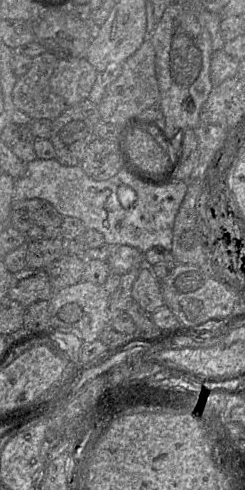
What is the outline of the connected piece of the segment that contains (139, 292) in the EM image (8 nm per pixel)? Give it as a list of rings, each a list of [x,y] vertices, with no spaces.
[[[142,266],[132,288],[132,299],[136,301],[147,314],[152,314],[164,306],[161,294],[161,283],[153,274],[151,267]]]

